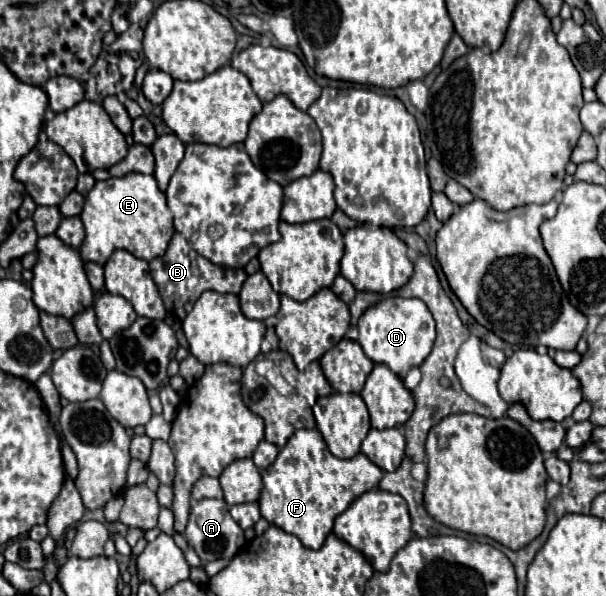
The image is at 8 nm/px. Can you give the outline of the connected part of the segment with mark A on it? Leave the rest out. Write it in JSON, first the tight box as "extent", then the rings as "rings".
{"extent":[184,499,244,563],"rings":[[[224,499],[196,501],[190,509],[190,519],[188,519],[184,535],[190,541],[190,545],[196,549],[202,563],[208,563],[214,559],[232,559],[244,543],[244,531],[230,517],[230,511],[228,511],[228,505]]]}

